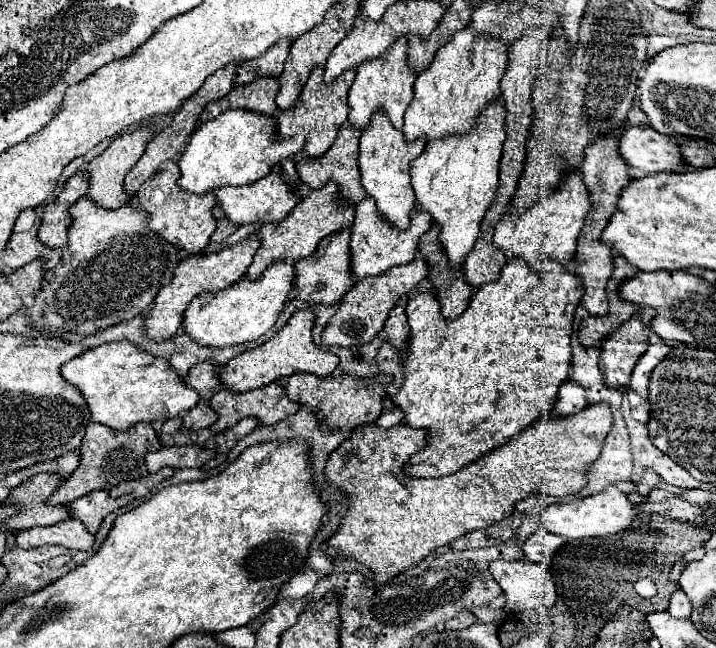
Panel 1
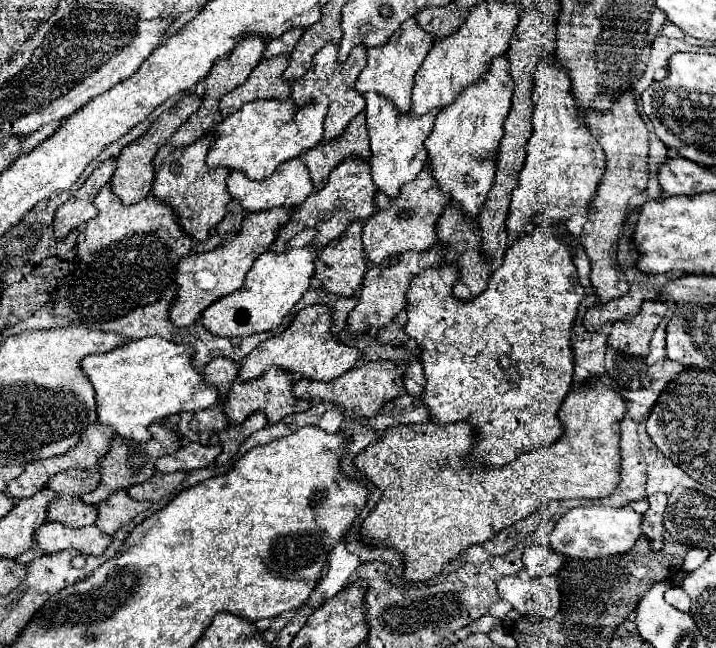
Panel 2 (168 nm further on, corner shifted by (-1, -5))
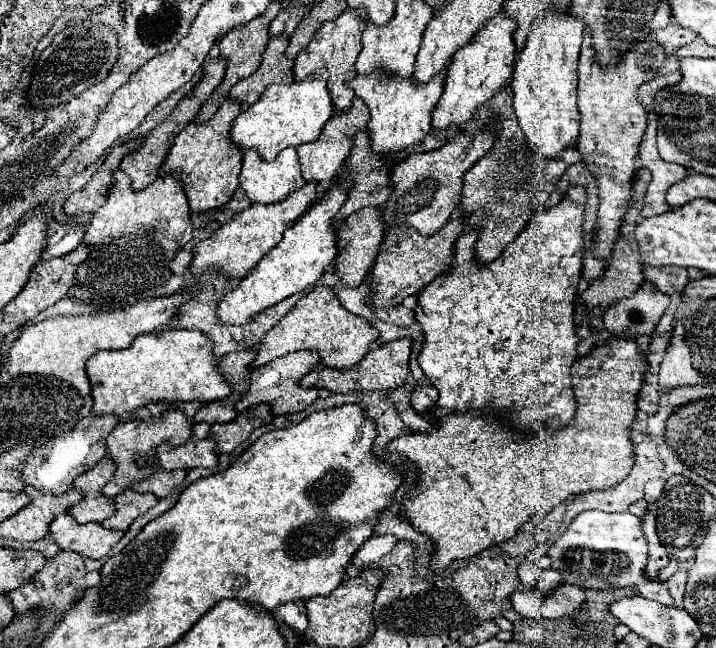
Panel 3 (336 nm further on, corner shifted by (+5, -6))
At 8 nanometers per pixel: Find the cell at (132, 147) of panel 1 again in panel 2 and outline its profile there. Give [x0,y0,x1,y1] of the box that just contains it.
[109,96,201,206]

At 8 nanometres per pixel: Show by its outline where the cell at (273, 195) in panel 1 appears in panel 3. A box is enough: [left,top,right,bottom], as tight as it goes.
[241,147,305,203]

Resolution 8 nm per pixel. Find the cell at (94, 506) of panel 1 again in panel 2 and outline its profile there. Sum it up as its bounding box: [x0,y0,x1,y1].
[95,490,151,536]

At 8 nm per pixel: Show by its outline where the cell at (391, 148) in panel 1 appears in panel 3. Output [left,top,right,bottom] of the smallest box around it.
[349,69,447,155]

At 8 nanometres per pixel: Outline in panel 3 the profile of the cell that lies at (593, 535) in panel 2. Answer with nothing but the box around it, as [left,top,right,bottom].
[549,511,671,605]

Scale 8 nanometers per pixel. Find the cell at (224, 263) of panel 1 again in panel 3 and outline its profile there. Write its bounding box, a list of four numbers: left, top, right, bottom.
[191,181,317,279]

